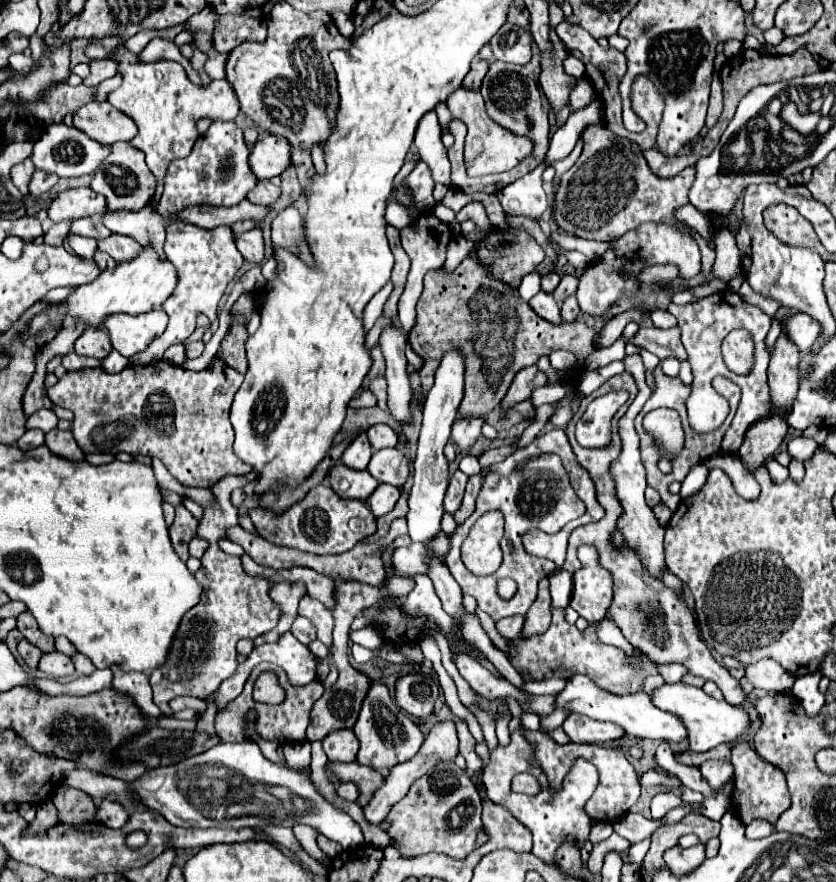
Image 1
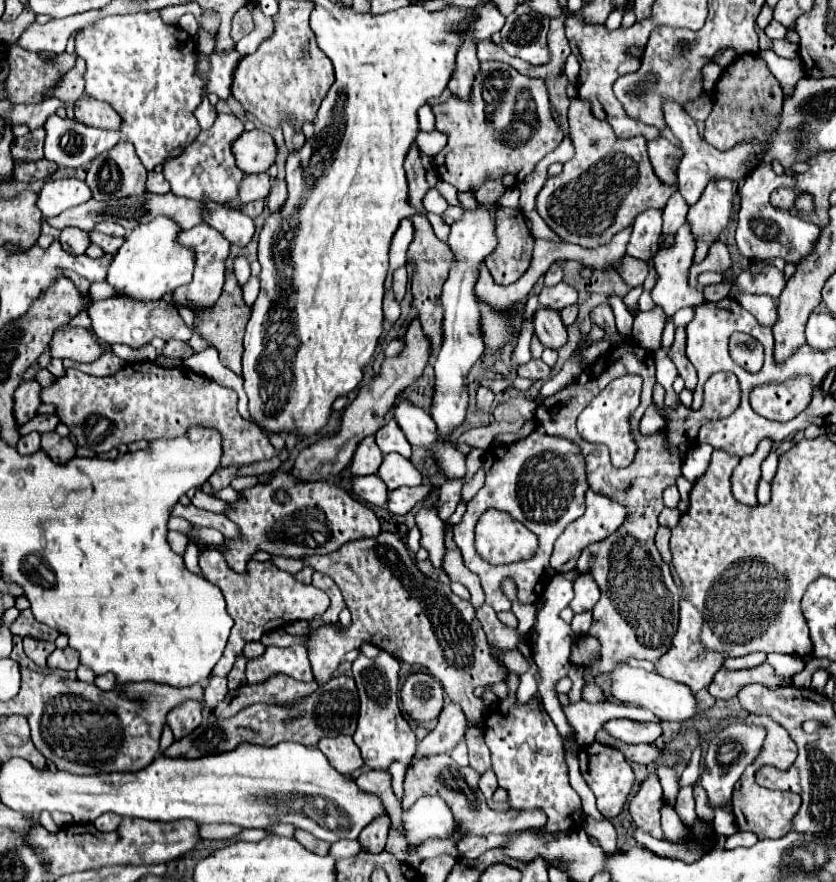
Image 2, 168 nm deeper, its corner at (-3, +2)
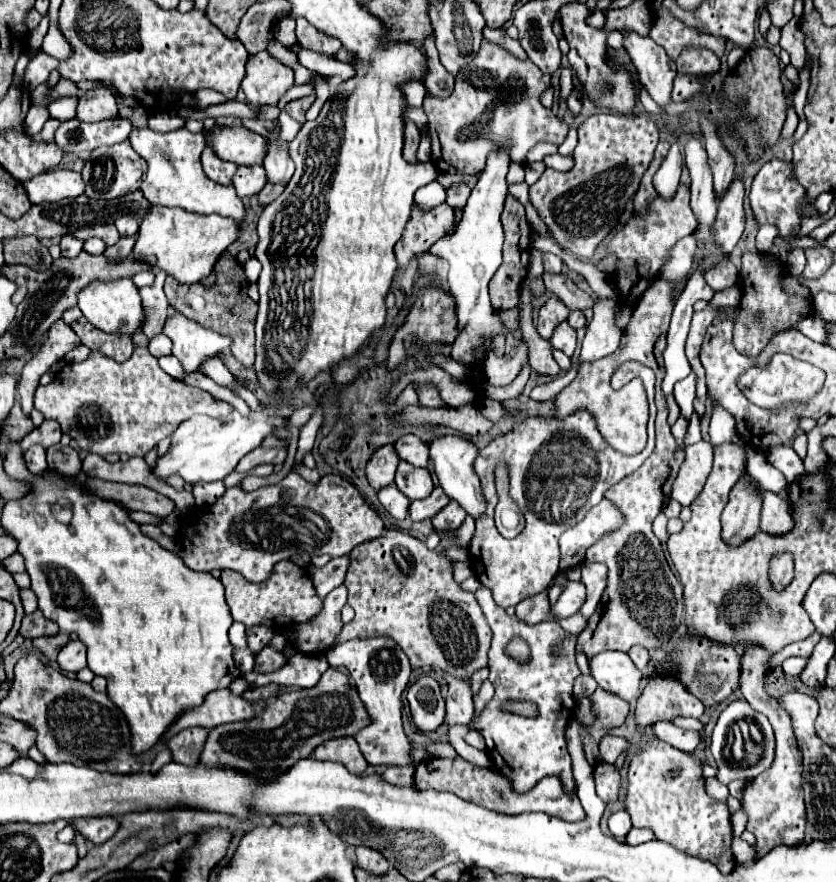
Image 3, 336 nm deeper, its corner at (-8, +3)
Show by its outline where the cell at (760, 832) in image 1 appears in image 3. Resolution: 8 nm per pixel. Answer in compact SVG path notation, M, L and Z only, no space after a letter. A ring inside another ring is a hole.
M734 838L732 840L732 852L734 852L736 862L750 862L756 856L754 846L750 846L748 842L744 842L742 838Z

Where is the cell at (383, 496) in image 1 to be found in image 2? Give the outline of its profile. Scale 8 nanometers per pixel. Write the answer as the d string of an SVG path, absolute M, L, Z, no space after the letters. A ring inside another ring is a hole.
M419 485L419 487L399 487L395 491L389 493L389 503L387 509L393 515L407 515L417 503L425 501L425 495L429 495L429 491L433 491L435 485Z

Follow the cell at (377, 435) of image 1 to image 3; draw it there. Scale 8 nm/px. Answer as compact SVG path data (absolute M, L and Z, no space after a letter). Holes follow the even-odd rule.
M404 434L398 438L398 442L394 444L398 456L414 466L420 466L424 468L428 464L428 450L426 450L426 444L414 436L414 434Z

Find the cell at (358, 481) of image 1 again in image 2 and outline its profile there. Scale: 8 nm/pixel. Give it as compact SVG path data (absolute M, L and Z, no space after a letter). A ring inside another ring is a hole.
M377 475L353 477L353 491L365 503L371 503L371 505L377 505L377 507L387 505L389 491L387 491L385 483L381 483L381 479Z

